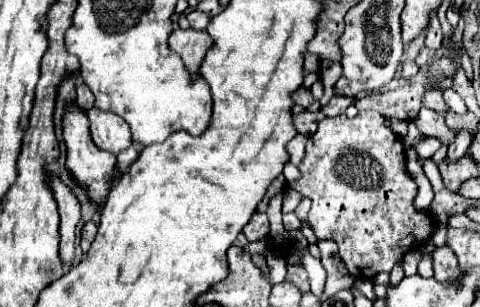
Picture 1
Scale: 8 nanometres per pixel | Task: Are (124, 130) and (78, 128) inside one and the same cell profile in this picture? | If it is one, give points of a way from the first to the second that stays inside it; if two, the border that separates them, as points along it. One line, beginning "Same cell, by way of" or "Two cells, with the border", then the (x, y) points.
Two cells, with the border (86, 112), (89, 119), (90, 135), (96, 147), (102, 151), (112, 152), (116, 156)

